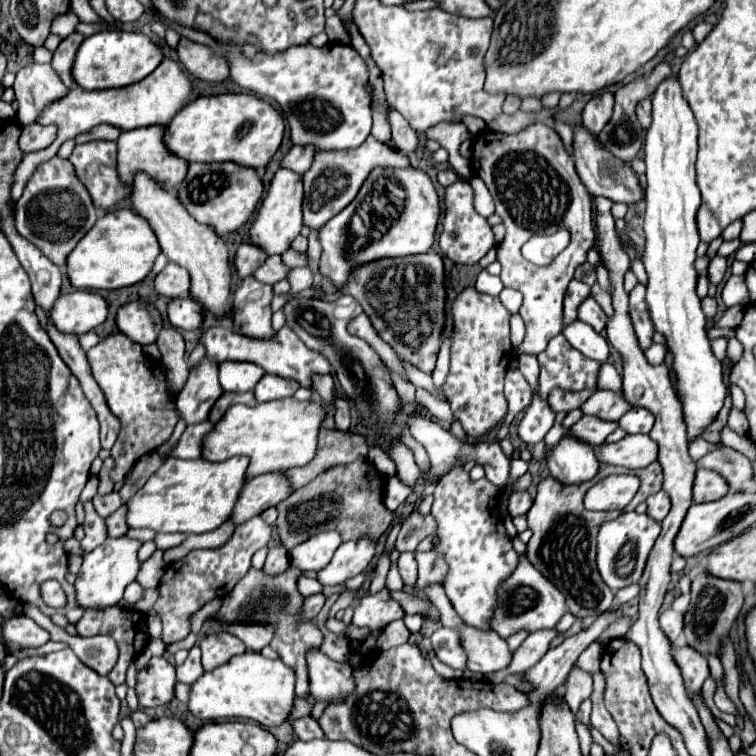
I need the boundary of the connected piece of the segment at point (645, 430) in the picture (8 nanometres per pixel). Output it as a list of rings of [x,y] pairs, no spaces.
[[[633,408],[629,410],[621,420],[619,426],[627,432],[627,434],[649,434],[653,428],[653,414],[645,408]]]

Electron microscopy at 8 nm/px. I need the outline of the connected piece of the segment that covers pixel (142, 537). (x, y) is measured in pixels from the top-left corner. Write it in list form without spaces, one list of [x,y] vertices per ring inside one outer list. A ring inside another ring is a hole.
[[[130,528],[127,532],[126,536],[132,539],[137,539],[141,542],[145,541],[153,541],[155,536],[157,535],[156,532],[149,529],[132,529]]]

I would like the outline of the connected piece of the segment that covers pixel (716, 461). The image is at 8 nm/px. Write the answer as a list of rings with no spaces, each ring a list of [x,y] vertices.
[[[719,448],[699,460],[701,468],[711,468],[719,472],[727,482],[731,492],[743,492],[743,482],[753,478],[753,464],[747,456],[733,448]]]

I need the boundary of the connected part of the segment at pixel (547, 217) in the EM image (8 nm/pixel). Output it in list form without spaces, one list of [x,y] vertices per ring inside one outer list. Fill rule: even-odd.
[[[533,122],[521,132],[515,134],[505,134],[505,132],[481,132],[473,140],[471,148],[471,164],[473,164],[473,174],[481,178],[493,196],[495,202],[495,214],[501,216],[503,226],[505,226],[505,238],[497,244],[497,260],[503,266],[501,280],[505,286],[515,288],[523,294],[523,306],[519,314],[525,320],[527,334],[525,340],[515,348],[517,354],[539,354],[541,350],[547,348],[549,340],[561,332],[563,326],[563,296],[567,292],[567,286],[573,278],[573,272],[577,266],[585,264],[587,252],[595,246],[595,232],[593,232],[593,218],[591,218],[591,194],[585,190],[581,184],[571,156],[565,152],[561,138],[551,126],[545,126],[541,122]],[[557,228],[569,228],[571,230],[571,244],[549,264],[549,266],[535,266],[527,262],[521,256],[521,246],[535,234],[547,234],[555,232]]]

